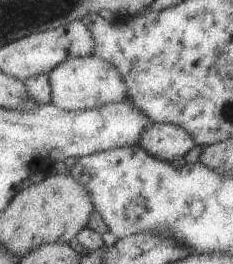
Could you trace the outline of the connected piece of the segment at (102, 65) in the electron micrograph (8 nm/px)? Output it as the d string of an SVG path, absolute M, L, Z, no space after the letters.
M94 56L67 58L49 71L52 103L61 110L84 111L126 100L128 92L121 75L111 63Z

